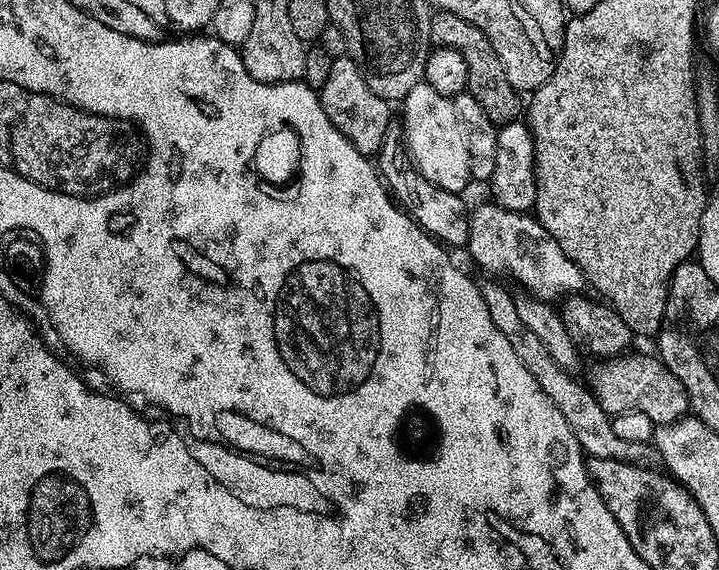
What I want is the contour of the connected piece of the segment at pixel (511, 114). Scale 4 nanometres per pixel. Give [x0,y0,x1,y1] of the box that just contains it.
[430,10,522,124]

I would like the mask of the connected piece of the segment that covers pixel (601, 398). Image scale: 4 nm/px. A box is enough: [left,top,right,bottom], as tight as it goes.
[588,350,689,426]

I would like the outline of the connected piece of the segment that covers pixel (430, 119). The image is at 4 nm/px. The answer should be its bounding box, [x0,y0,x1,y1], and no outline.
[402,83,473,192]

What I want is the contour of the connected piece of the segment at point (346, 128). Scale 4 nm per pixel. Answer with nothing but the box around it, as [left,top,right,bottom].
[319,56,394,158]

